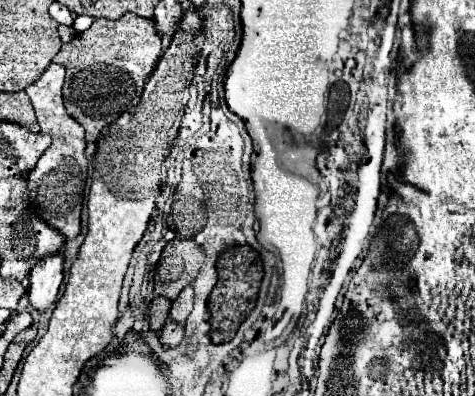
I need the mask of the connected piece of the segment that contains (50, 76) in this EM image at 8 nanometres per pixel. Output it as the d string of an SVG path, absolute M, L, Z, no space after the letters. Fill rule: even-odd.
M51 63L47 71L25 89L29 95L41 133L49 133L53 137L51 147L43 153L37 167L29 173L27 183L31 191L31 203L37 207L39 215L45 223L53 225L65 239L75 239L81 231L81 209L83 209L83 189L87 181L87 159L85 159L85 131L83 127L67 115L63 107L63 87L65 67Z

